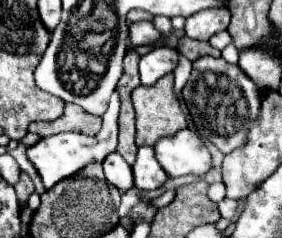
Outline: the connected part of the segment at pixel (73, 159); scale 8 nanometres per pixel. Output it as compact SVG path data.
M113 92L111 100L109 100L109 108L101 116L103 126L101 126L99 134L85 136L85 134L65 132L65 134L55 134L55 136L41 138L35 146L27 148L27 156L33 162L33 166L37 168L37 172L41 174L41 180L43 180L45 188L51 188L57 182L81 172L91 162L103 162L111 152L115 152L115 148L117 148L117 116L119 116L119 96L117 96L117 92Z

